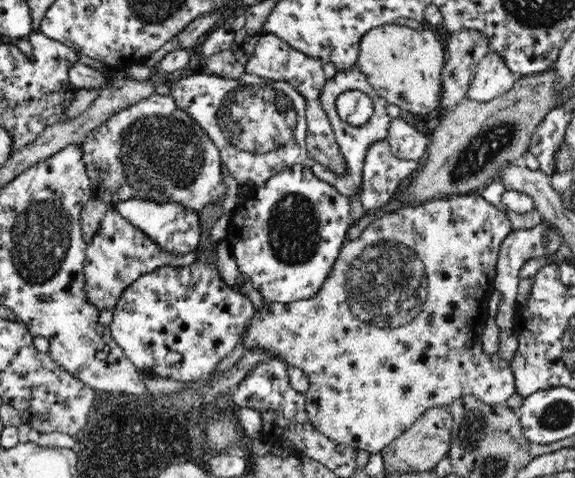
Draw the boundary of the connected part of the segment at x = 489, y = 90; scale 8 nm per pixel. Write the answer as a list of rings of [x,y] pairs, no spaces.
[[[489,51],[478,61],[476,74],[467,90],[467,98],[478,102],[499,99],[514,86],[516,80],[518,76],[507,68],[506,61],[498,53]]]

